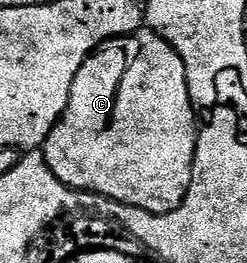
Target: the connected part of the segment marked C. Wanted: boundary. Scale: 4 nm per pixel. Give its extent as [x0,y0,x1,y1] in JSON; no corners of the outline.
[41,29,197,215]

